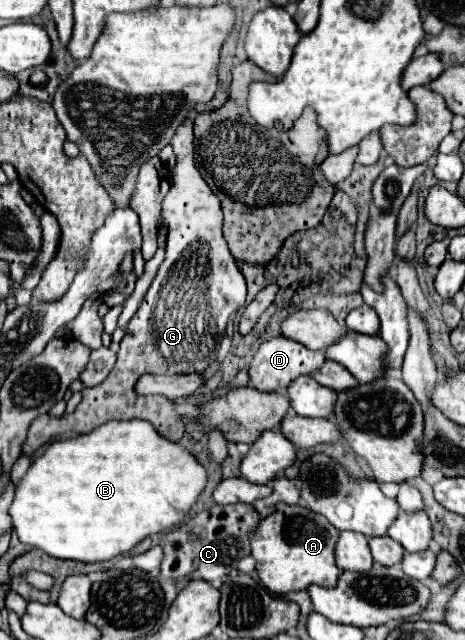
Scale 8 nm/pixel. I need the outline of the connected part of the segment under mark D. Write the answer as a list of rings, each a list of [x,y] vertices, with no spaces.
[[[274,336],[268,338],[260,344],[258,352],[252,358],[250,364],[250,382],[256,390],[262,392],[276,392],[276,390],[284,390],[290,380],[294,380],[300,374],[310,374],[312,370],[316,370],[322,362],[324,362],[324,354],[322,352],[314,352],[308,350],[304,344],[296,342],[296,340],[288,340],[286,336]]]

